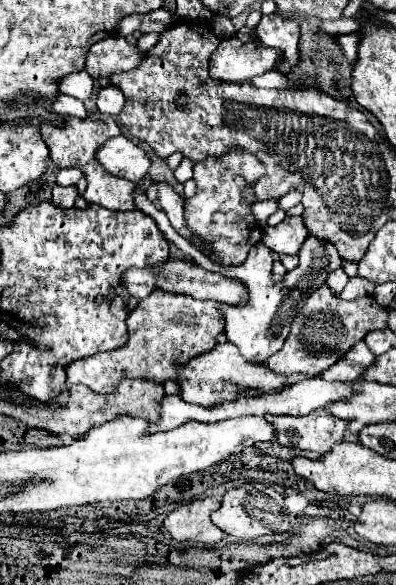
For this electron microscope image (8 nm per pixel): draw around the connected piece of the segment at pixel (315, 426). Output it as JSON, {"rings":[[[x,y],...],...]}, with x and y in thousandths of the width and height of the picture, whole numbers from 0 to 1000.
{"rings":[[[798,701],[778,711],[682,711],[677,721],[697,732],[697,752],[727,766],[793,769],[818,776],[838,759],[859,756],[879,728],[874,718],[843,715],[823,701]]]}

